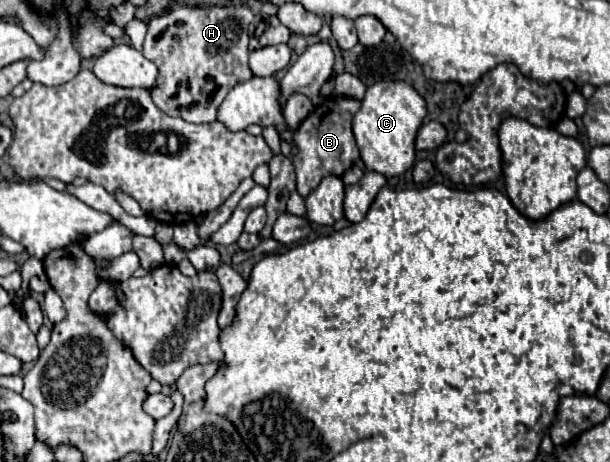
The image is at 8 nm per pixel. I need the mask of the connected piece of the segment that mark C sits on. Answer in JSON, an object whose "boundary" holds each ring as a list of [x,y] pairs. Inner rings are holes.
{"boundary":[[[402,80],[376,82],[366,90],[360,112],[352,120],[352,130],[360,156],[368,170],[380,172],[384,176],[404,174],[414,164],[414,138],[426,116],[424,98]]]}

